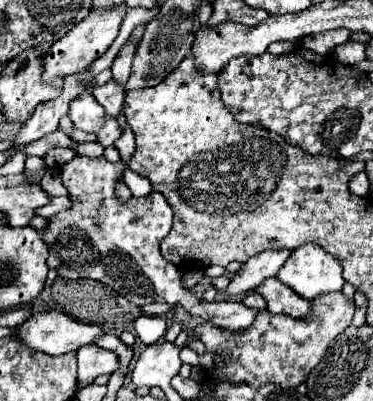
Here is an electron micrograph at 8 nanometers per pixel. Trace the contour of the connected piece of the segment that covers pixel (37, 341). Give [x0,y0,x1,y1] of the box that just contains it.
[16,311,106,355]

